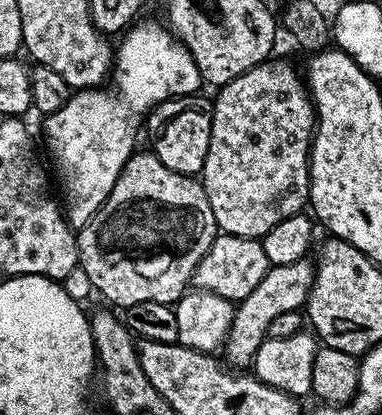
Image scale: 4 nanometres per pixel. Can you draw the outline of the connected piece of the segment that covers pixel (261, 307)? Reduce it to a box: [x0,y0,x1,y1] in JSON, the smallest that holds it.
[222,258,314,370]

